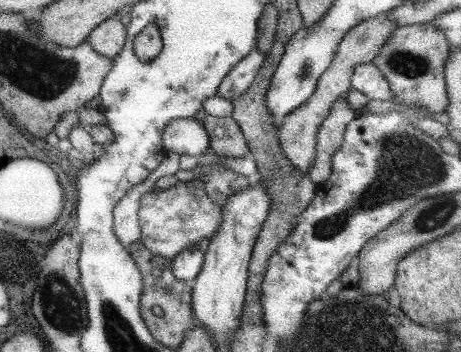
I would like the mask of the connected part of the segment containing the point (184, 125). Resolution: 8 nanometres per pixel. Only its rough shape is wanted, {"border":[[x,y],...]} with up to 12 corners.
{"border":[[177,118],[162,130],[163,152],[199,158],[209,139],[195,118]]}

